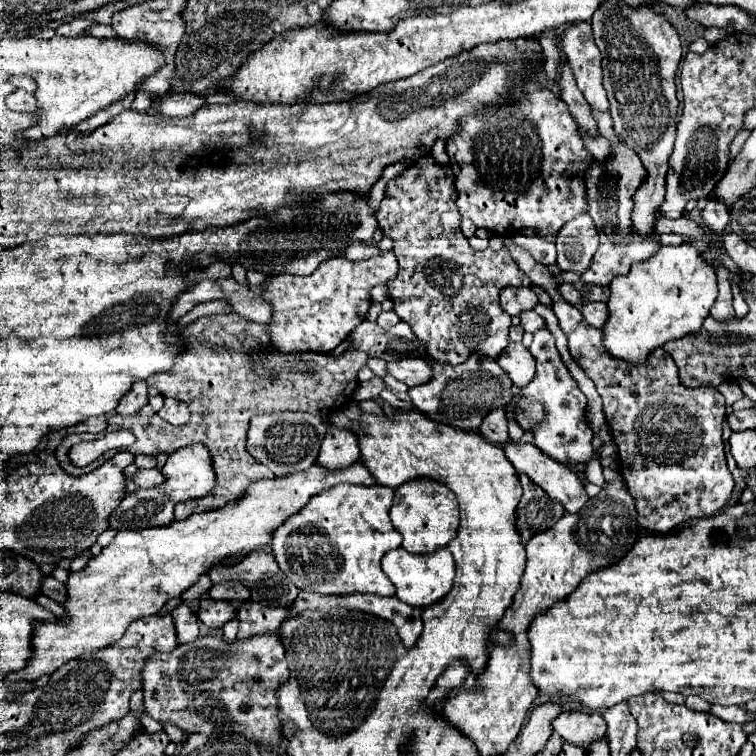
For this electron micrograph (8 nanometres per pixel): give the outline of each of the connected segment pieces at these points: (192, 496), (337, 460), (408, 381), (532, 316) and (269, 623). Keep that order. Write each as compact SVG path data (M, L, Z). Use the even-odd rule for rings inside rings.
M204 444L184 446L168 456L162 472L166 474L166 486L128 492L118 510L114 510L114 518L110 518L110 528L116 530L140 530L146 526L168 526L174 518L174 506L184 500L198 500L208 496L216 486L216 476L212 468L210 450Z
M330 426L314 464L326 470L344 470L354 462L358 462L358 438L350 430Z
M402 353L402 358L385 361L387 363L387 373L394 376L396 380L404 382L410 388L430 380L428 360L420 360L416 356L410 356L410 353Z
M530 310L526 314L520 314L520 328L524 332L536 332L536 330L544 328L544 320L534 310Z
M246 600L238 608L238 618L240 618L238 638L264 634L264 632L276 632L286 618L286 606L268 608L262 602Z

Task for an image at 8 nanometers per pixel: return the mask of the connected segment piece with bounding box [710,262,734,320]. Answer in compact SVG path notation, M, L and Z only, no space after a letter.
M716 264L716 274L718 274L718 298L714 302L714 306L710 308L710 316L716 320L726 320L726 318L734 318L734 310L732 310L732 288L730 288L730 276L728 276L728 268L724 268L722 264Z

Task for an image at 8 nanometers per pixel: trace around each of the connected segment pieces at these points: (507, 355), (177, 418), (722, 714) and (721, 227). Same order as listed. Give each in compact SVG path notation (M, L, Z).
M510 344L500 356L498 364L510 374L514 386L524 388L528 382L532 382L536 374L534 356L522 346L522 344Z
M166 398L162 410L158 412L160 418L164 418L166 422L174 424L174 426L182 426L190 420L190 410L184 402L178 402L176 398Z
M714 704L714 706L710 708L710 712L712 712L714 716L718 716L718 718L726 720L726 722L738 722L738 724L744 724L744 722L752 720L752 716L754 716L754 714L748 714L748 712L746 712L744 708L740 708L740 706L720 706L720 704Z
M708 200L706 208L704 208L704 226L712 232L724 232L728 222L730 222L730 214L728 214L728 206L720 200Z

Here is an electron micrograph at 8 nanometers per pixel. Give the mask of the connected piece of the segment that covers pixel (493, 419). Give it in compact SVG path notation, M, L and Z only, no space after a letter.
M494 410L494 414L490 414L490 418L486 418L486 422L482 422L480 434L492 444L508 442L508 426L506 426L504 410Z

